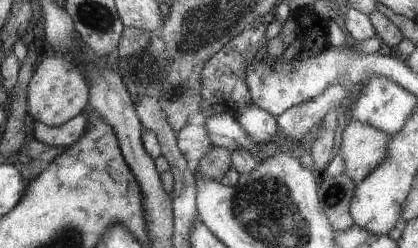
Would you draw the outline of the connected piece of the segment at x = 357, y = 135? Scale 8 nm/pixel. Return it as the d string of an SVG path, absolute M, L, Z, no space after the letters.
M353 118L339 130L336 149L344 156L345 172L357 184L388 160L394 136Z

